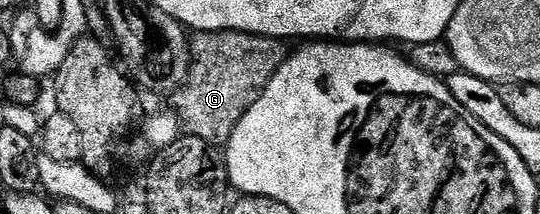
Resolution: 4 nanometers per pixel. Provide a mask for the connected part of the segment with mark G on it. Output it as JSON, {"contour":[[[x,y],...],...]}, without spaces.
{"contour":[[[196,32],[190,40],[190,63],[188,79],[175,92],[170,100],[176,109],[174,115],[180,127],[189,136],[202,138],[213,146],[227,145],[234,134],[238,122],[254,106],[264,87],[270,82],[273,72],[282,66],[286,55],[285,45],[279,40],[266,36],[255,36],[249,32]]]}

